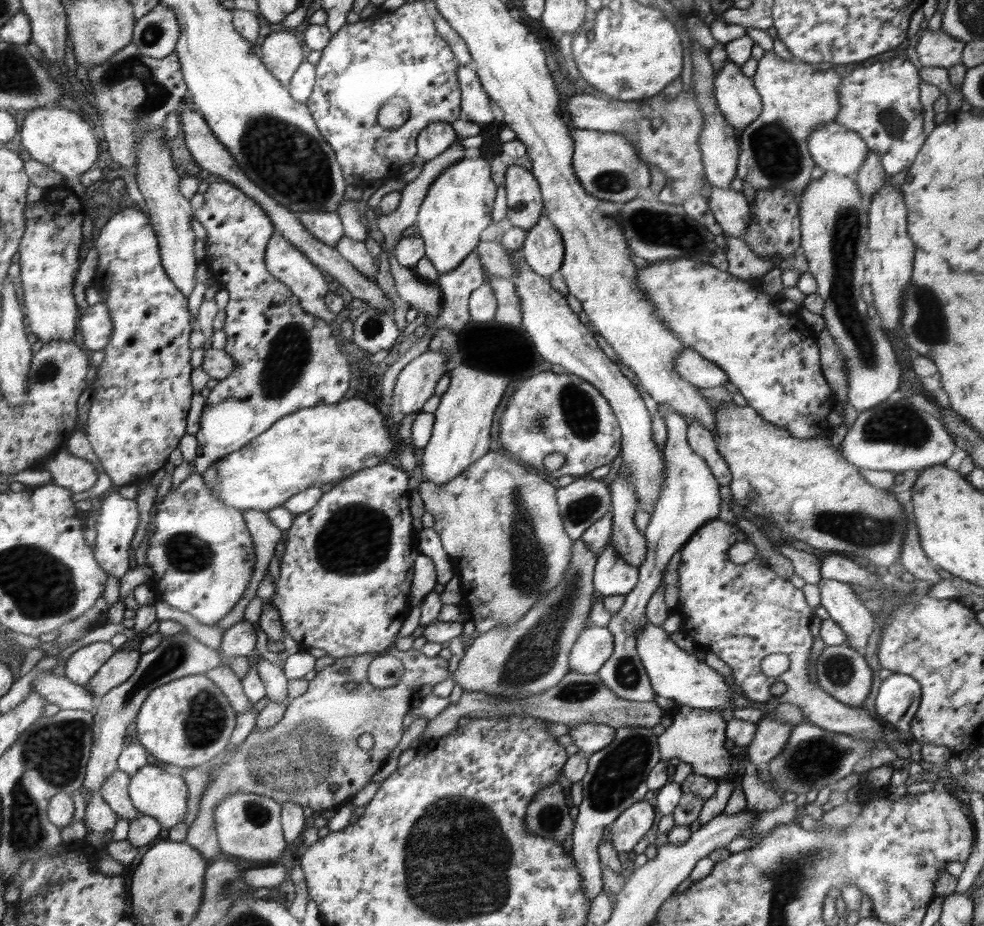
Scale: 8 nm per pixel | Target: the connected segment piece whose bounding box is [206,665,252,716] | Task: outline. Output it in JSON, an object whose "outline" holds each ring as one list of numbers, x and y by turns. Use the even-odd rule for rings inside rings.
{"outline":[[220,665,206,672,206,676,212,679,229,697,233,709,241,716,241,712,248,710,252,706,250,700,243,691,241,680,234,674,234,671,228,665]]}

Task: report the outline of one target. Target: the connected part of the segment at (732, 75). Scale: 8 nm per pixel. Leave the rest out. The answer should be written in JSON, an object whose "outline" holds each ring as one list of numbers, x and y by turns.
{"outline":[[728,59,715,76,715,97,724,118,740,133,758,118,762,101,753,78,744,76,739,65]]}

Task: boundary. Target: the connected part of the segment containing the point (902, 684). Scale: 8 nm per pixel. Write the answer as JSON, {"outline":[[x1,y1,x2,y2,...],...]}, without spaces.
{"outline":[[894,673,882,681,874,700,878,716,892,725,906,743,914,741,910,723,919,709,920,701,920,683,914,677,900,673]]}

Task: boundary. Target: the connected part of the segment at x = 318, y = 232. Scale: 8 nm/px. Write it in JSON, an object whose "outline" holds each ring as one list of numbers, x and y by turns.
{"outline":[[336,211,301,212,298,215,304,228,324,244,335,247,345,235,340,215]]}

